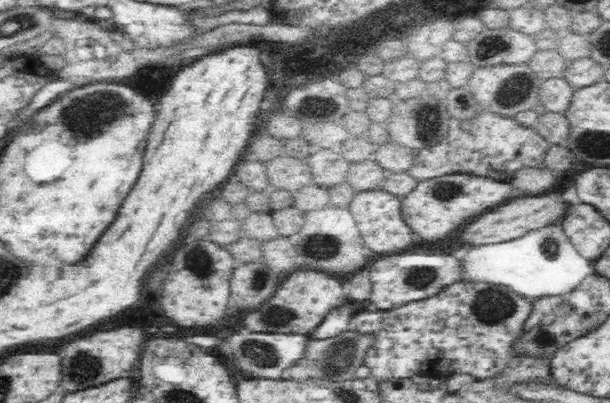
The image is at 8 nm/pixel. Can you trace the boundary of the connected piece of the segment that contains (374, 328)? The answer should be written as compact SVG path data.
M457 282L452 286L444 287L431 299L409 302L401 307L383 311L364 311L354 313L353 329L357 333L373 336L373 343L367 348L363 366L369 371L369 377L380 382L396 379L409 379L417 373L426 373L431 370L458 368L457 375L463 379L472 375L474 380L495 378L503 371L505 362L510 359L517 349L512 345L522 338L522 330L532 305L527 299L517 297L511 289L497 284L483 282Z

